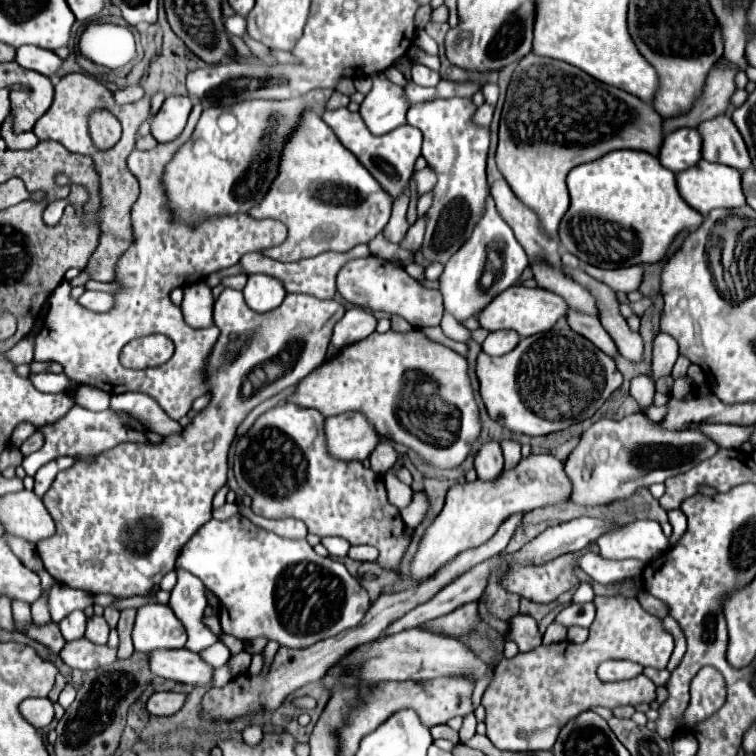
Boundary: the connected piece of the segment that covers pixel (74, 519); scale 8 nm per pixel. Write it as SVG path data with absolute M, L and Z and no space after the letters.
M225 288L215 300L213 320L221 330L219 342L209 358L211 406L197 414L183 434L167 436L163 444L123 444L95 462L77 460L65 472L59 472L43 504L55 520L55 536L37 544L37 554L45 570L61 584L85 590L93 596L109 594L115 598L147 596L155 582L175 570L175 560L185 542L211 520L211 500L227 482L227 452L235 438L237 426L263 400L277 396L281 390L303 380L311 370L321 366L333 334L333 326L343 318L345 306L337 300L319 300L311 294L287 294L283 304L265 314L253 312L239 290Z

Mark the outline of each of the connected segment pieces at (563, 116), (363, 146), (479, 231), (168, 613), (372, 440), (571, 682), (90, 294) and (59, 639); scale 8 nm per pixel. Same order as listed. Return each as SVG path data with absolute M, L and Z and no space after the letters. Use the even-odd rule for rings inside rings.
M527 54L511 76L511 84L507 90L507 100L501 114L499 126L499 146L497 146L497 166L507 180L509 188L515 196L531 208L537 218L541 230L549 238L559 238L559 222L569 208L569 192L565 186L565 176L571 168L597 160L607 152L619 148L645 150L653 156L659 156L663 144L663 118L657 114L653 106L639 100L637 96L607 86L599 80L593 80L583 70L553 58L543 58L537 54Z
M347 108L325 110L321 118L335 132L339 142L357 156L357 160L379 180L379 184L393 198L397 198L403 192L403 188L407 186L407 182L409 182L409 178L413 174L413 164L421 156L421 132L417 128L405 124L405 126L395 128L389 134L375 136L375 134L369 132L369 128L365 126L363 118L357 112L351 112Z
M489 198L487 200L487 210L485 210L479 226L475 226L471 238L459 248L459 252L451 258L451 262L445 264L445 270L439 278L439 292L443 296L445 312L449 312L459 322L463 322L471 316L477 316L483 308L487 308L491 304L491 300L495 296L499 296L503 290L507 290L509 286L513 286L519 280L525 266L529 266L529 258L527 258L523 246L519 242L515 242L513 232L509 230L507 222L503 222L503 218L499 218L499 212L495 210L495 204ZM499 242L503 242L503 246L499 250L501 272L499 274L489 274L487 272L489 270L487 268L489 252Z
M147 604L137 610L133 628L133 644L137 652L151 654L155 650L183 648L185 642L185 628L169 606Z
M347 412L325 420L327 452L335 460L365 460L379 442L377 432L363 414Z
M595 596L597 616L589 628L589 638L583 644L551 644L539 646L515 658L503 658L495 666L495 682L483 694L487 710L487 738L507 752L551 750L561 726L591 706L621 706L655 700L655 684L643 678L621 682L601 682L595 676L597 664L609 658L631 660L641 666L665 669L673 652L673 636L663 630L661 620L641 608L635 598Z
M87 290L81 298L79 304L93 312L109 312L115 306L115 296L109 292L97 292L97 290Z
M51 622L47 626L31 624L31 628L27 630L27 636L37 640L37 642L41 642L43 646L47 646L53 654L59 654L63 650L63 646L65 646L65 638L61 636L59 626L55 622Z

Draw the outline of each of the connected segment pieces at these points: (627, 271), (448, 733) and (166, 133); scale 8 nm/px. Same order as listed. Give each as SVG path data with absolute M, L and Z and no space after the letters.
M581 264L581 268L597 278L599 282L605 282L615 292L633 292L639 290L643 282L643 268L641 266L629 266L629 268L617 268L617 270L603 270L597 266Z
M447 724L445 726L435 726L435 728L431 728L431 736L437 740L437 738L447 738L447 740L453 740L453 742L459 742L459 734L453 730L453 728L449 728Z
M167 96L161 110L155 114L155 120L151 124L151 134L157 142L171 142L175 140L189 118L191 112L191 100L187 96Z

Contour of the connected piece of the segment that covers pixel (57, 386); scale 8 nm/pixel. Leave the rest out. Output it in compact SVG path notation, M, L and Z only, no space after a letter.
M29 374L29 380L37 386L37 390L43 392L59 392L59 390L73 390L79 384L75 380L69 380L67 374Z

